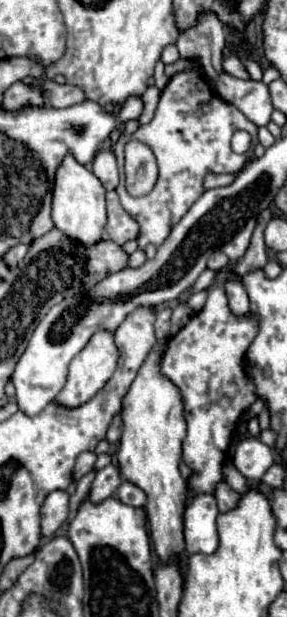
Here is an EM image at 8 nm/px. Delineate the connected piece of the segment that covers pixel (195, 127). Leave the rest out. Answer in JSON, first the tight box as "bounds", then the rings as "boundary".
{"bounds":[115,71,257,267],"boundary":[[[183,71],[171,77],[167,87],[161,93],[159,105],[149,125],[141,125],[135,133],[123,133],[115,145],[115,155],[121,159],[123,147],[129,139],[139,139],[149,145],[153,151],[159,151],[159,179],[151,193],[143,197],[131,197],[125,191],[123,175],[121,183],[115,189],[123,209],[139,223],[139,237],[137,237],[137,251],[129,255],[129,267],[141,267],[145,263],[145,247],[155,245],[159,247],[167,235],[171,233],[171,225],[175,225],[187,209],[203,195],[203,177],[207,171],[213,173],[237,173],[245,161],[251,159],[253,149],[243,155],[233,153],[231,137],[235,131],[247,131],[253,139],[257,139],[257,125],[251,123],[237,107],[229,105],[227,101],[219,99],[209,85],[205,83],[203,75],[197,71]]]}

